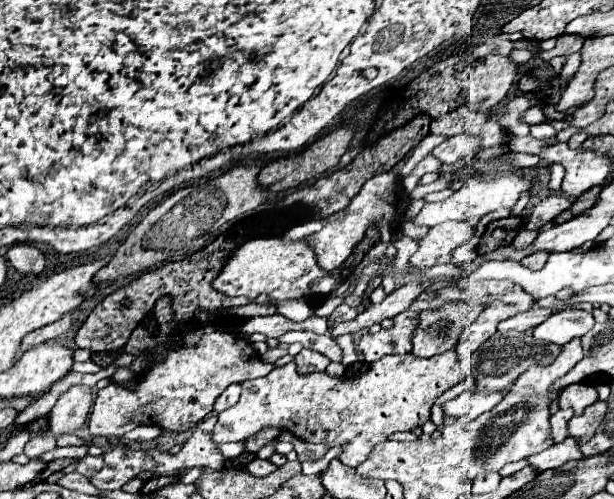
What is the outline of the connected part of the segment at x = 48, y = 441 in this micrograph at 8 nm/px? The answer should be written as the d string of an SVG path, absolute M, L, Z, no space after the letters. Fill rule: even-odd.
M32 435L30 441L26 443L24 453L30 459L36 459L38 455L42 455L44 451L52 451L56 447L56 437L54 435Z

